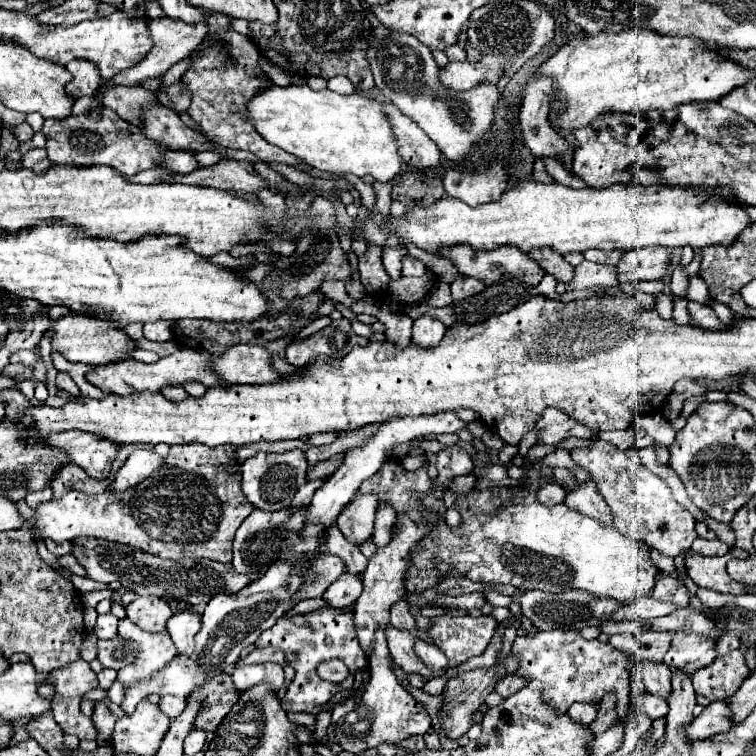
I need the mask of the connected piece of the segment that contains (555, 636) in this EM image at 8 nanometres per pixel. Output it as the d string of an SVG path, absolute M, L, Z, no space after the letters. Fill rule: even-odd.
M538 631L532 637L516 637L512 645L512 655L518 659L518 669L514 675L520 675L528 681L542 681L542 699L556 713L566 713L568 707L576 701L596 703L596 693L612 693L618 719L628 715L630 703L630 671L628 655L614 649L610 643L598 639L582 639L578 631Z

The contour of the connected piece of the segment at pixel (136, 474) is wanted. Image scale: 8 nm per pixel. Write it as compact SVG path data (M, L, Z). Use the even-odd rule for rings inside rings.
M136 449L126 459L126 463L118 469L110 489L124 491L128 487L134 487L134 485L142 483L146 477L150 477L154 471L158 471L158 467L162 467L164 463L166 463L166 459L160 457L152 449Z

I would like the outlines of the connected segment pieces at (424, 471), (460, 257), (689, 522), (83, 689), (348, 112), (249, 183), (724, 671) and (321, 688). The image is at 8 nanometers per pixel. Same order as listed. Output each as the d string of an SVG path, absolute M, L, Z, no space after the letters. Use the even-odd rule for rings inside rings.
M388 459L382 469L366 479L362 483L358 493L376 493L380 501L388 501L394 505L396 513L408 513L416 521L422 517L422 507L418 501L418 493L430 489L430 477L428 477L428 463L420 467L418 471L404 471L404 467Z
M454 247L446 251L460 273L476 277L486 285L502 281L506 277L518 277L532 287L540 283L544 271L516 247L500 247L496 251L474 251L470 247Z
M596 439L592 447L572 449L572 459L578 467L588 471L598 485L598 491L612 511L614 527L620 533L646 541L652 549L668 557L676 557L690 549L692 541L698 537L694 529L694 515L674 501L670 487L658 475L642 465L636 449L620 451L610 443Z
M78 659L76 663L68 663L68 667L54 669L50 677L58 691L52 699L52 715L62 733L80 739L96 739L92 719L80 713L80 697L98 687L96 673L84 659Z
M272 85L248 101L248 113L256 131L272 145L296 155L314 169L326 173L372 175L376 181L394 181L404 165L398 141L386 121L384 103L360 93L340 95L330 89L312 91L308 85Z
M224 159L210 167L200 167L188 175L178 175L168 183L190 183L190 185L210 185L220 189L232 189L242 193L256 193L262 187L268 187L264 179L252 169L248 161Z
M730 651L728 655L716 657L714 663L692 675L694 691L710 701L728 699L748 677L748 667L742 653Z
M332 607L316 609L312 613L306 613L306 615L292 615L292 617L284 615L282 619L278 619L278 623L274 623L274 627L262 631L262 635L256 639L254 645L282 649L286 655L286 663L294 667L296 677L288 685L288 691L280 703L282 703L284 711L296 711L296 713L300 713L300 711L312 713L316 707L322 707L324 703L328 703L338 691L352 689L356 671L364 669L368 663L366 653L360 647L358 637L356 637L352 613L344 613L344 611L332 609ZM326 659L344 661L344 665L350 669L350 675L342 683L324 681L316 669Z

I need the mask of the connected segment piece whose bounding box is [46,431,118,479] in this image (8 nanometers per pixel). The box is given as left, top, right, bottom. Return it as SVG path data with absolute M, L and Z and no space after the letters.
M66 431L66 433L48 435L46 445L64 451L70 463L82 467L94 479L108 477L110 465L118 449L114 441L84 431Z

